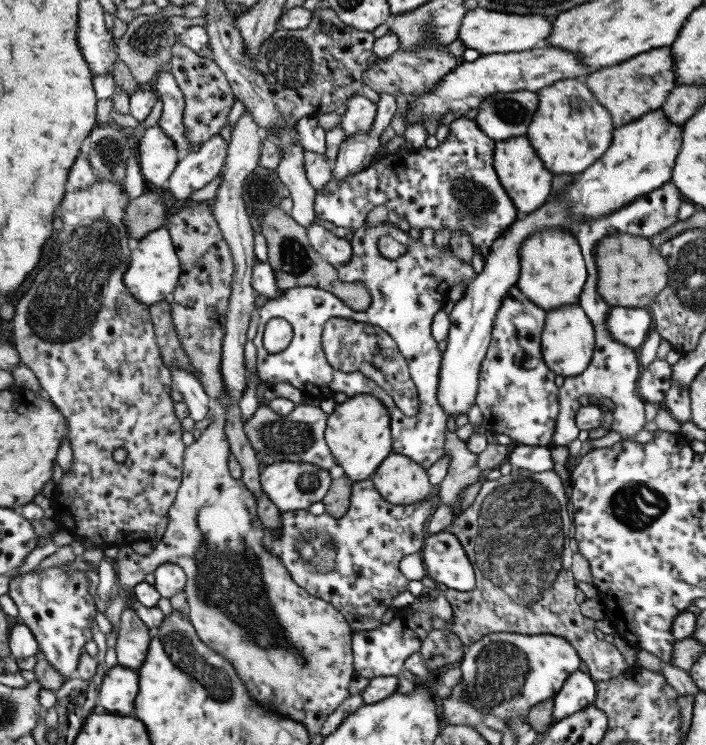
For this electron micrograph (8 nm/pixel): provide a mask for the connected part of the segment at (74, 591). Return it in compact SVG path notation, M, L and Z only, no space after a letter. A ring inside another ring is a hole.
M68 562L65 565L55 566L42 572L33 572L32 570L29 573L15 575L9 581L7 592L7 596L11 598L11 601L17 607L21 624L29 628L34 639L37 641L38 650L40 651L39 658L45 659L65 680L76 669L79 656L83 652L84 643L91 639L89 622L94 620L96 610L94 602L89 597L89 591L87 590L87 582L89 581L84 577L84 573L78 573L74 570L69 571L69 573L63 573L62 568L70 564Z

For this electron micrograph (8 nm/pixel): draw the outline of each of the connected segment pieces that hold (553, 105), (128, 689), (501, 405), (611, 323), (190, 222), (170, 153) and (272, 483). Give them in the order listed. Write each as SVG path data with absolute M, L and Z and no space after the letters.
M575 79L555 82L536 95L537 110L528 123L527 140L548 172L576 176L609 148L614 130L611 118L587 86Z
M116 665L104 673L97 694L97 705L104 712L133 717L134 698L138 691L138 674Z
M511 286L499 303L491 325L490 341L479 365L474 403L481 411L481 428L492 435L506 434L512 445L548 447L558 415L558 387L553 383L556 374L545 366L540 351L543 324L545 311L528 301L516 286Z
M611 306L605 317L605 325L609 334L617 342L634 349L641 346L648 335L651 329L651 318L644 307Z
M206 203L185 206L179 213L169 215L164 226L180 264L175 290L168 297L171 323L190 366L196 370L196 379L213 402L224 398L220 358L233 274L232 256Z
M159 126L144 129L142 137L137 141L135 150L142 179L155 189L166 190L169 176L180 157L174 142Z
M278 461L260 469L259 482L262 491L279 511L306 510L314 502L319 502L331 486L328 470L311 463Z

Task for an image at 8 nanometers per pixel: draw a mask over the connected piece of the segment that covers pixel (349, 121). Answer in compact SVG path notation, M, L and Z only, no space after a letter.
M363 95L350 96L346 110L340 116L339 126L347 136L355 133L368 133L371 123L375 120L376 104Z

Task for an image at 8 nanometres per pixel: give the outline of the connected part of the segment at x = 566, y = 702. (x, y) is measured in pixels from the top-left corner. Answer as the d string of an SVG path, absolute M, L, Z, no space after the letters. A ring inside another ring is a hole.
M583 668L571 671L571 674L563 681L561 688L552 696L552 719L549 727L562 718L565 718L586 706L592 705L595 700L595 691L596 681L594 681Z

